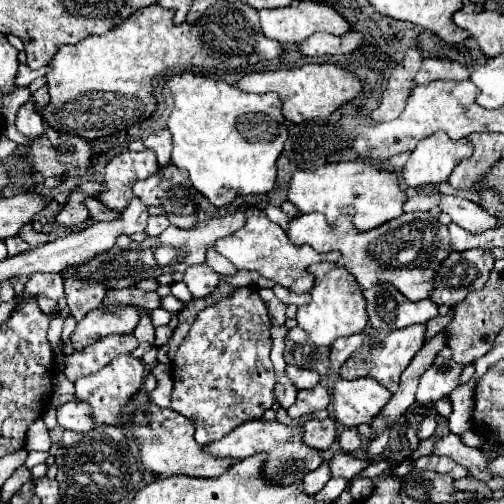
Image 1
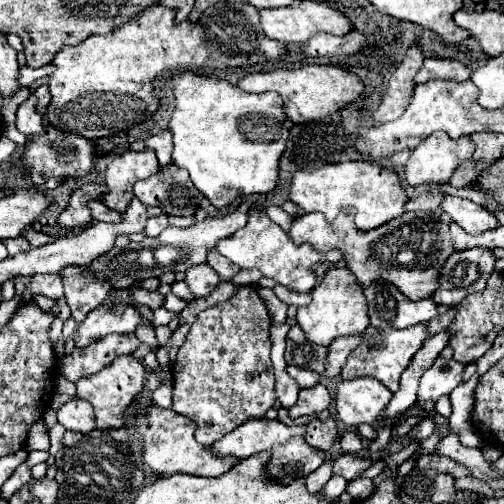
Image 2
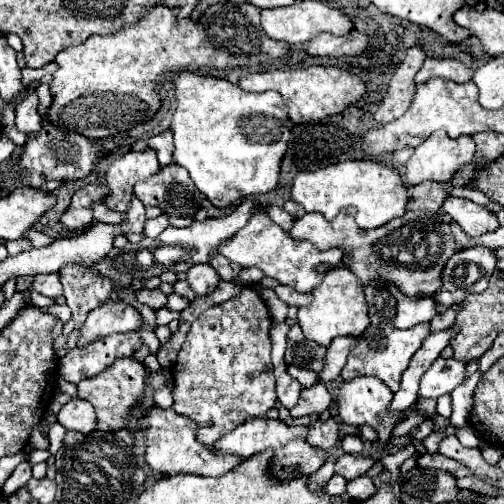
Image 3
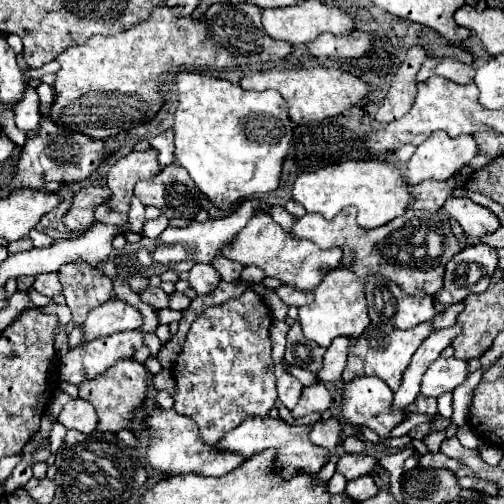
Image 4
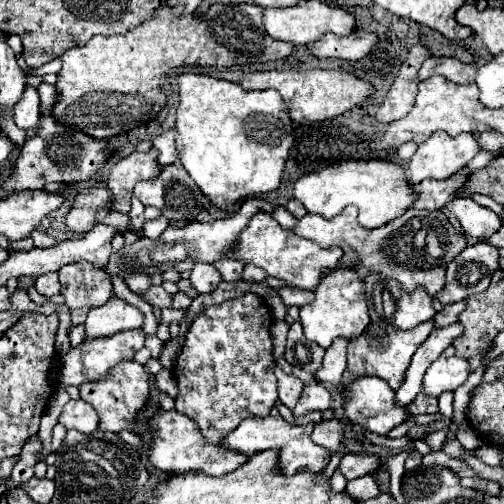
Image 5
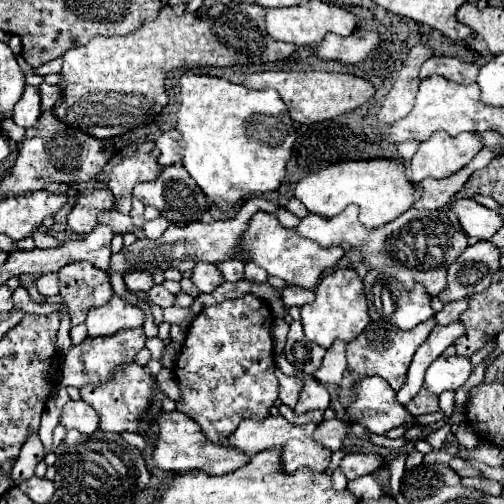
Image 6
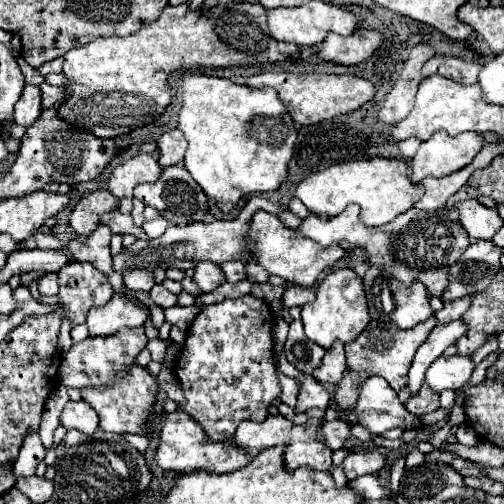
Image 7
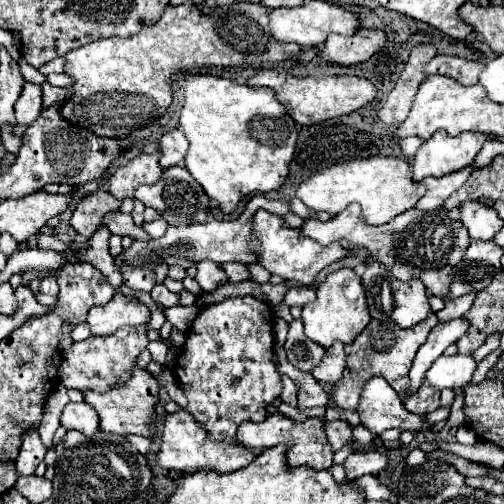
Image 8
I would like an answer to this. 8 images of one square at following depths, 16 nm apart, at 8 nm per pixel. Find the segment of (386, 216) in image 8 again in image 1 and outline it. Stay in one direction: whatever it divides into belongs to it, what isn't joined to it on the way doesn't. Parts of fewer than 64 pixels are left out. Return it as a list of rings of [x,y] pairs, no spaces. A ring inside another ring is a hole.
[[[338,162],[320,166],[316,170],[294,172],[288,186],[288,202],[292,202],[302,214],[310,212],[324,214],[328,224],[336,222],[344,208],[354,208],[356,210],[356,218],[352,222],[354,228],[372,230],[402,214],[406,194],[398,186],[398,178],[394,172],[386,172],[364,162]]]

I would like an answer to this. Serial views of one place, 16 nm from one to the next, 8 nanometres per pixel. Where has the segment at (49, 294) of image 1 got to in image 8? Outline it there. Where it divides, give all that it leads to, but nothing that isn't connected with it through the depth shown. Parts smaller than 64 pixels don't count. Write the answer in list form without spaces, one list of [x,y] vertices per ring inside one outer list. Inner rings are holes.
[[[48,274],[48,276],[42,278],[42,282],[40,282],[40,292],[42,292],[42,294],[52,294],[52,296],[58,294],[56,274]]]

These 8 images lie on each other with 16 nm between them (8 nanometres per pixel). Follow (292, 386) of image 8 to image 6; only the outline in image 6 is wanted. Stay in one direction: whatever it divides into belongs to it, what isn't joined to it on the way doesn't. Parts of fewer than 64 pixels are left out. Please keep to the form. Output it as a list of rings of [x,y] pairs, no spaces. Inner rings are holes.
[[[278,366],[275,368],[275,374],[280,384],[280,402],[294,408],[302,390],[302,380],[296,376],[286,376]]]

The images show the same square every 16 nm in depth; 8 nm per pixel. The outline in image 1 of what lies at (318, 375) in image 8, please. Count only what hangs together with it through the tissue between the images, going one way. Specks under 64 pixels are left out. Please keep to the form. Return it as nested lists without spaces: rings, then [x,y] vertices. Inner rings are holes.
[[[366,332],[348,336],[348,338],[338,338],[332,344],[332,354],[330,354],[330,364],[332,364],[332,372],[330,374],[338,374],[340,366],[352,356],[352,352],[356,352],[360,348],[360,344],[364,344]]]

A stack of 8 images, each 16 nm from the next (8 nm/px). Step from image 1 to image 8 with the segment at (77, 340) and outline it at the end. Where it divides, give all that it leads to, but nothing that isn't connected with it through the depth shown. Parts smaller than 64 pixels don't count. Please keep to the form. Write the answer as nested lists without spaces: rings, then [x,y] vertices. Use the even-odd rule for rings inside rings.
[[[114,294],[104,306],[94,306],[88,312],[88,326],[92,336],[114,334],[122,326],[140,326],[150,318],[150,308],[138,298]]]

